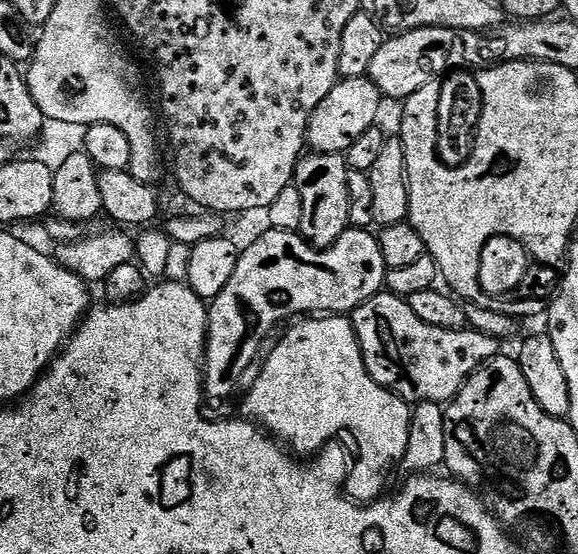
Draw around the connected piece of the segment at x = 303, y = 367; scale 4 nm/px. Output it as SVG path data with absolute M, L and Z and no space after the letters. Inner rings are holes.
M331 314L324 317L305 317L294 322L289 329L290 331L274 345L273 352L264 356L255 385L251 385L251 389L245 392L244 418L272 433L286 448L294 452L316 452L326 443L341 437L337 435L343 434L344 431L357 435L357 443L361 446L361 460L348 476L347 491L356 502L368 505L382 498L386 490L385 474L388 473L389 466L392 463L393 466L400 464L405 455L413 416L410 404L400 399L393 391L381 387L373 380L371 373L367 373L357 334L348 318Z

